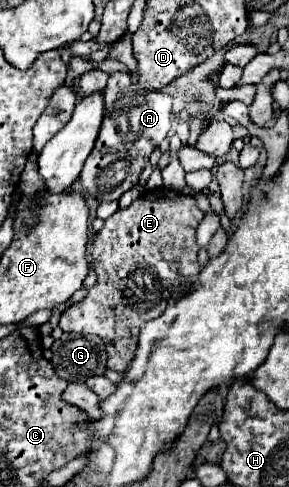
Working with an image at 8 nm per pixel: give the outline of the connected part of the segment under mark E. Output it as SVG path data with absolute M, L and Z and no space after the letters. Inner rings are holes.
M167 187L147 191L131 207L105 219L91 251L97 283L81 303L61 313L59 327L67 333L99 335L107 347L107 367L123 373L135 355L143 323L165 311L173 285L199 275L195 231L201 219L203 211L193 197Z

